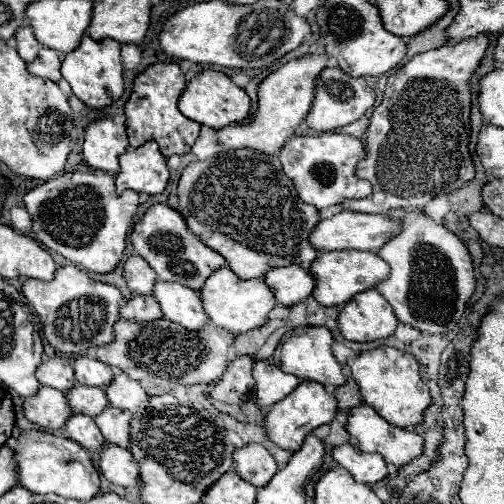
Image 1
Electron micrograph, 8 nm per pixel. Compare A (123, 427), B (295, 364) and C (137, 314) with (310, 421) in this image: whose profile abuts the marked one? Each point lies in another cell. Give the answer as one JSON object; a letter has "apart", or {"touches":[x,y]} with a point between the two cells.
{"A":"apart","B":{"touches":[318,382]},"C":"apart"}

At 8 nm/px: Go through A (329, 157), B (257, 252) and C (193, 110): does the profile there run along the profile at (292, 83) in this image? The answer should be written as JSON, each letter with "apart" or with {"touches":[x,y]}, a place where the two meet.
{"A":{"touches":[284,143]},"B":{"touches":[254,149]},"C":{"touches":[230,124]}}

